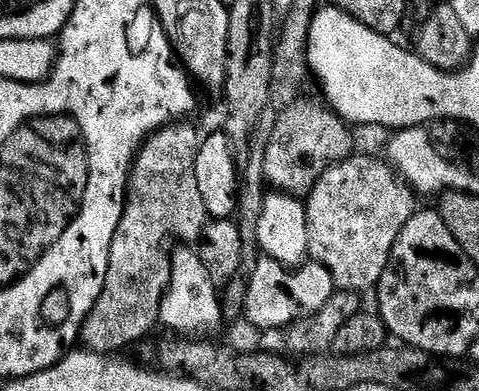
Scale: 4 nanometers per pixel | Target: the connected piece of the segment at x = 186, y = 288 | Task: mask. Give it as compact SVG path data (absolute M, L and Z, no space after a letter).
M191 246L176 247L171 253L171 281L161 302L159 324L172 328L175 334L211 334L207 332L213 331L223 319L220 289L211 281L198 251Z

